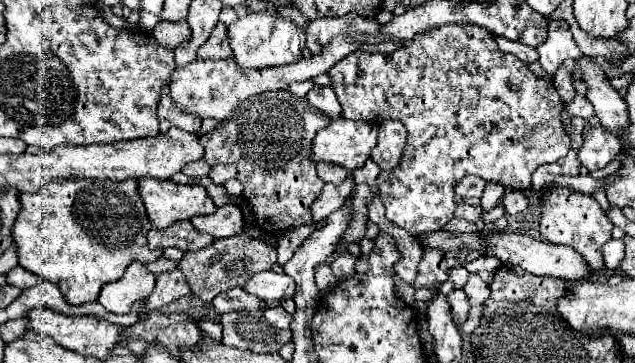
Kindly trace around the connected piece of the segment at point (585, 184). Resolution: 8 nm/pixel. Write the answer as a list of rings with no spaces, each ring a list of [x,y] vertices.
[[[561,175],[561,177],[557,177],[557,183],[571,185],[573,189],[577,189],[577,191],[581,191],[581,193],[587,193],[587,195],[591,195],[597,187],[603,187],[605,181],[607,181],[607,179],[595,181],[595,179],[589,177],[589,175],[575,175],[575,177],[565,177],[565,175]]]

